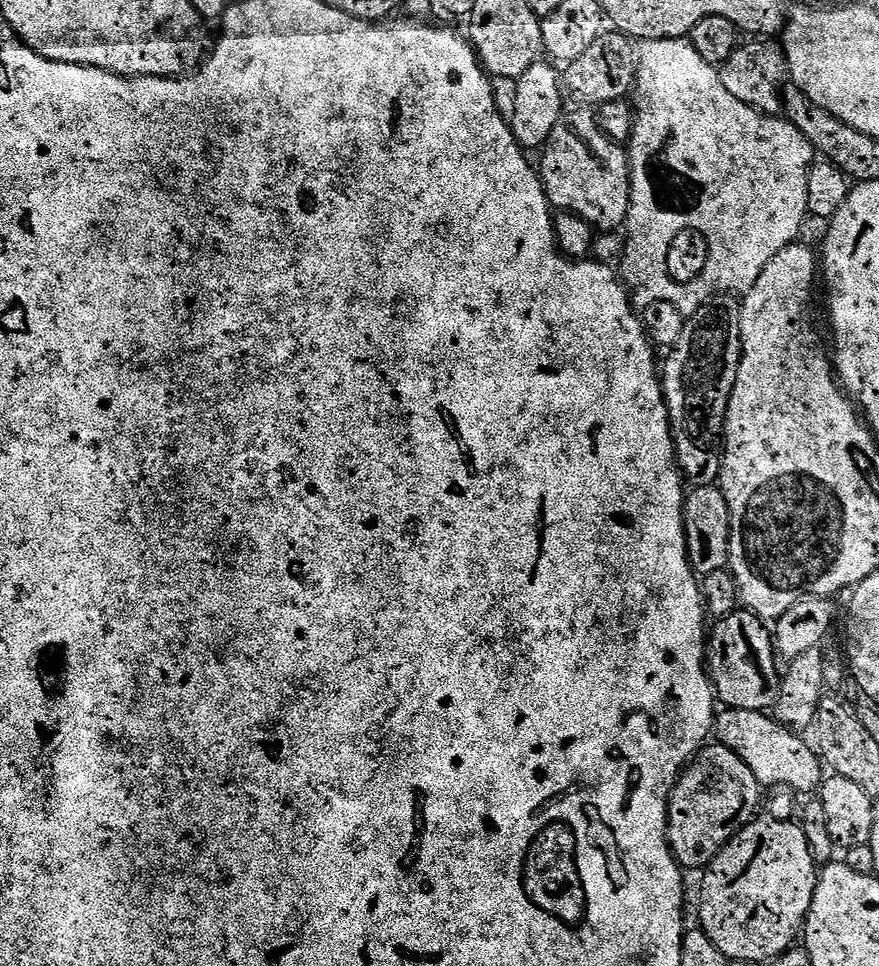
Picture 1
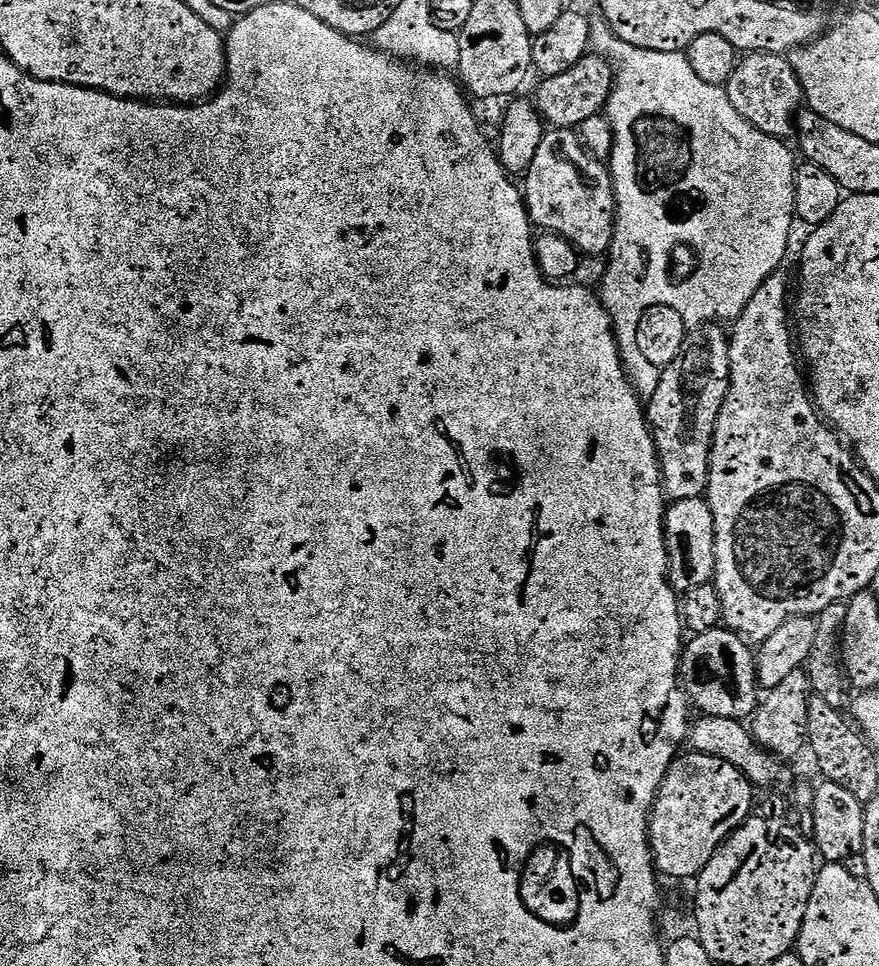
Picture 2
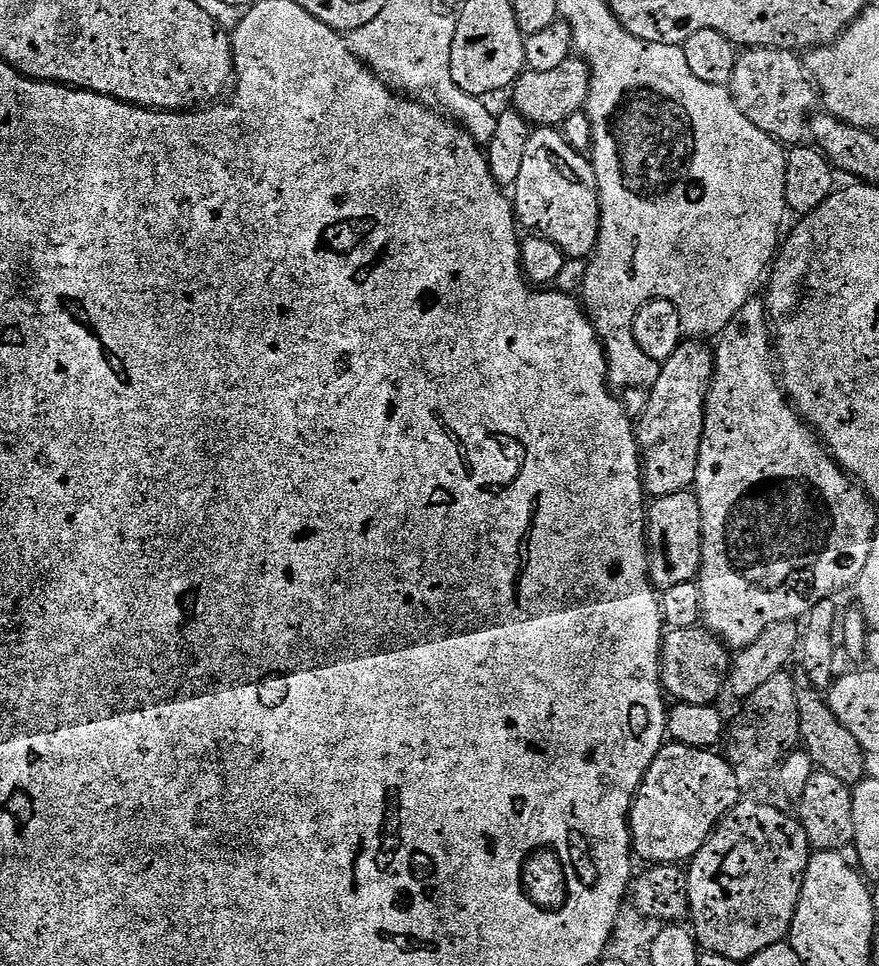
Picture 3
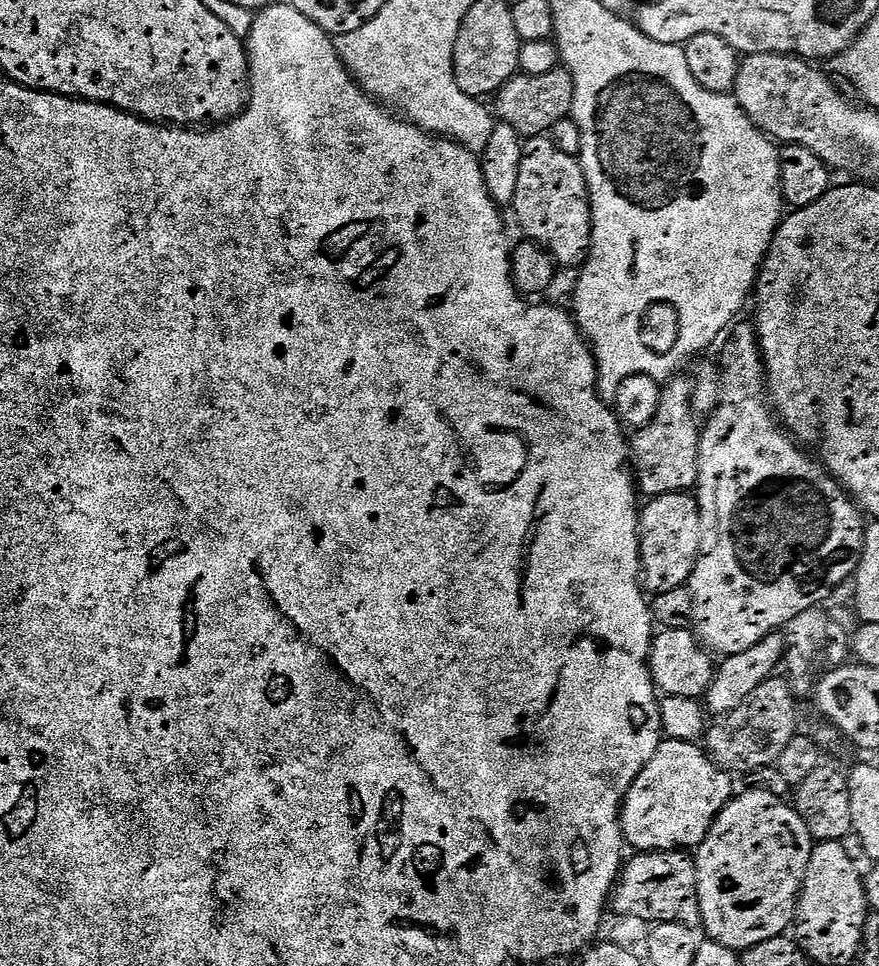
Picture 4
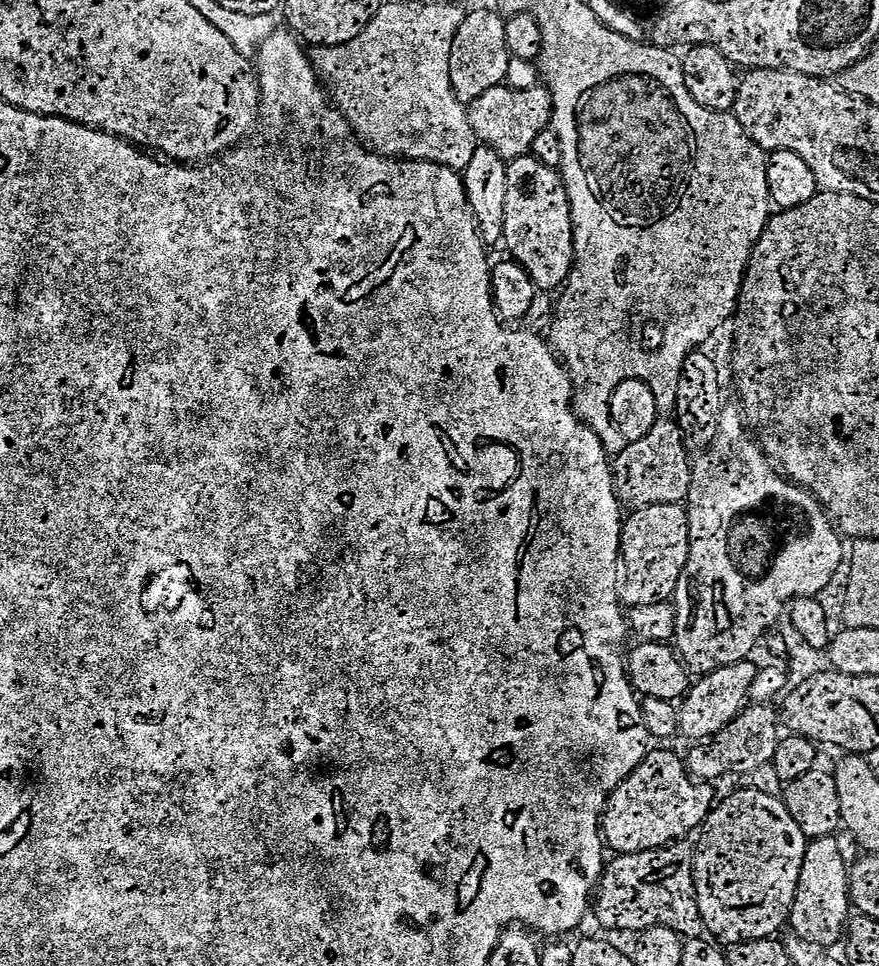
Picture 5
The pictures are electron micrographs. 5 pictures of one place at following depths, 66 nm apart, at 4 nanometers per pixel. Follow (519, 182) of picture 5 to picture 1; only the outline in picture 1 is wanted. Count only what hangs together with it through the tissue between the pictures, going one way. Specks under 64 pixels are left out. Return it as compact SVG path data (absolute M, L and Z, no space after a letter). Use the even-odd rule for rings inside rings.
M565 111L560 121L550 130L550 138L544 143L539 153L538 171L540 181L544 184L544 193L553 209L561 213L579 216L593 229L600 232L616 232L623 229L628 222L630 210L630 174L628 170L628 153L623 147L603 132L597 117L591 111Z

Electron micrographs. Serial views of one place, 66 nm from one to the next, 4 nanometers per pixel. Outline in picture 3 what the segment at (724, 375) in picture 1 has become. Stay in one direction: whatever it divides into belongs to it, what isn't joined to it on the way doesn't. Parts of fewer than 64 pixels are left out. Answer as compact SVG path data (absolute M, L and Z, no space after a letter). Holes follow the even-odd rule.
M684 342L680 348L675 350L672 357L662 364L659 369L660 377L656 380L656 385L652 388L652 397L647 397L646 407L642 413L644 419L644 428L642 424L642 472L644 478L644 487L647 495L652 498L669 496L670 494L678 494L679 492L689 491L696 483L696 471L698 470L698 458L700 457L700 447L702 446L702 438L704 437L704 410L708 407L708 391L712 386L712 379L716 375L716 361L714 352L711 347L707 348L704 342Z

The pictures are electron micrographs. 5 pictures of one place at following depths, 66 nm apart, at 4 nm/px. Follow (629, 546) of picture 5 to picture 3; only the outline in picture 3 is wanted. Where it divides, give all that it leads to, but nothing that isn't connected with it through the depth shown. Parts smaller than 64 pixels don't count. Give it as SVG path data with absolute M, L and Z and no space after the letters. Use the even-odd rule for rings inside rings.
M691 491L659 497L646 512L646 539L650 545L650 579L657 589L691 584L700 575L704 546L702 510Z

